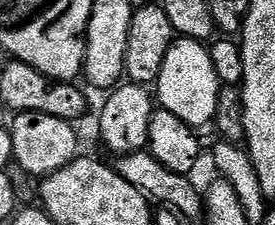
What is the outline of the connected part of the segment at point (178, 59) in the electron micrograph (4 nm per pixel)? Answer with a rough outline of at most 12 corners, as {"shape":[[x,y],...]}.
{"shape":[[175,40],[157,104],[185,125],[209,126],[220,82],[209,48]]}

